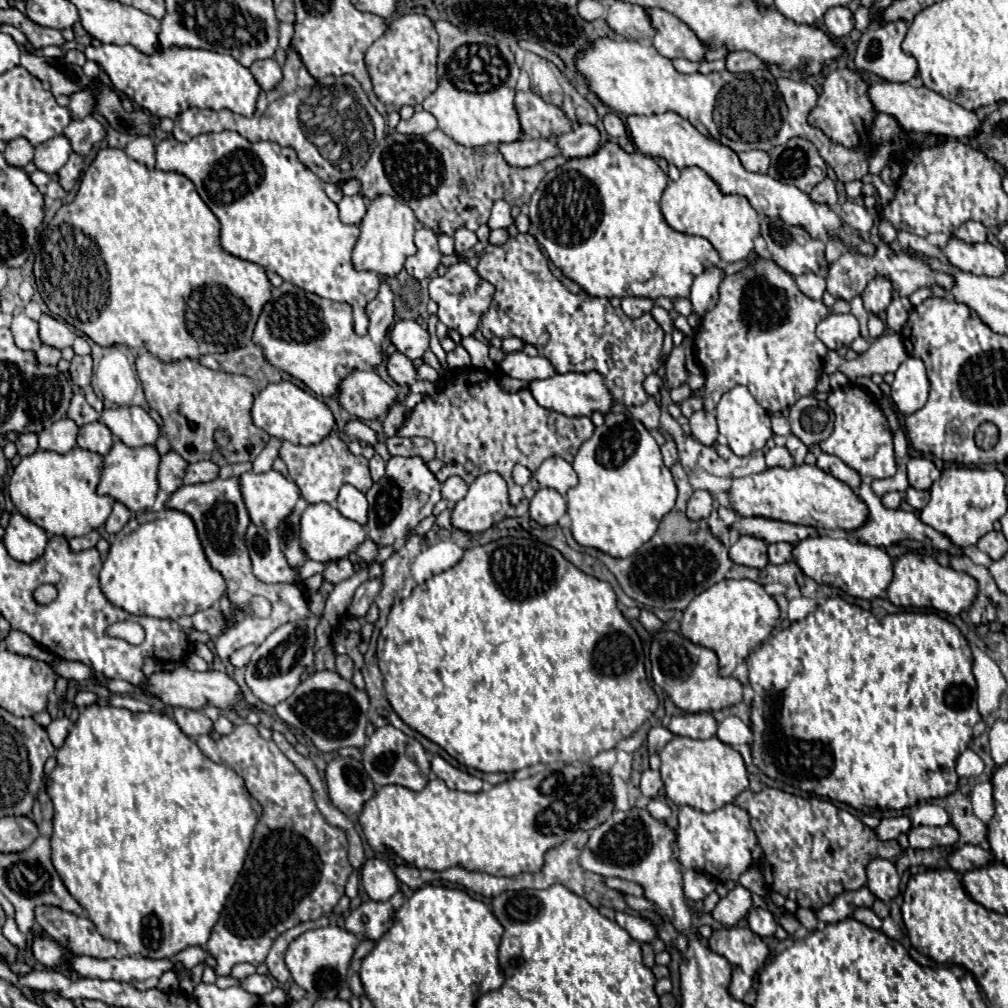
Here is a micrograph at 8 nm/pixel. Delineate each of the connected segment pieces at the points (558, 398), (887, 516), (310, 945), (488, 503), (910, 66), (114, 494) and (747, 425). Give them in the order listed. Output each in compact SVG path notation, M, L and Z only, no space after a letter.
M590 371L588 375L580 375L580 373L556 373L548 379L534 379L528 383L528 389L532 391L534 399L548 409L560 411L564 415L592 415L592 411L600 411L600 413L608 413L614 399L612 395L608 395L608 389L604 387L604 379L600 379L600 375L596 375L596 371Z
M862 479L860 489L858 489L858 495L860 495L860 497L864 499L864 503L870 507L870 519L868 519L860 529L848 531L848 533L854 535L856 539L860 539L862 543L876 545L876 547L888 547L888 545L898 543L898 541L902 541L902 539L916 539L916 541L924 543L926 547L932 547L932 549L936 549L936 551L946 551L946 553L950 553L950 555L954 555L954 557L958 557L958 555L964 553L964 551L962 551L960 547L956 547L946 535L942 535L942 533L938 533L936 529L932 529L932 527L928 527L926 523L922 523L914 513L906 513L906 511L902 511L902 509L896 509L896 511L894 511L894 509L886 509L886 507L880 503L880 497L876 497L874 491L870 489L868 479Z
M328 925L320 929L312 929L296 937L286 951L286 965L292 973L292 979L308 993L312 999L336 999L338 991L346 987L348 967L354 955L354 949L358 945L358 937L346 929L340 929L338 925Z
M484 473L474 479L464 499L452 509L452 525L468 531L480 533L496 525L508 515L510 501L506 481L500 473Z
M882 11L876 13L876 17L870 21L870 25L864 29L858 49L856 49L856 69L866 71L866 73L874 73L878 77L882 77L884 81L896 81L896 83L904 83L910 81L918 67L916 67L916 59L908 53L902 51L902 39L906 35L906 27L908 23L898 19L898 21L890 21L890 23L882 23Z
M116 439L110 453L104 457L104 471L98 485L98 493L110 495L112 499L124 503L130 511L150 509L158 493L158 465L160 465L160 453L156 451L154 445L134 449Z
M736 385L722 395L720 403L716 405L716 419L718 431L726 435L728 445L736 455L750 455L752 451L762 449L766 441L772 437L770 415L758 405L758 401L750 395L750 391L744 385Z

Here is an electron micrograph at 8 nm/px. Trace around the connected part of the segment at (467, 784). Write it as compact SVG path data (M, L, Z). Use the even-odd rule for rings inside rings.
M434 755L432 759L432 771L450 787L450 789L458 789L458 791L468 791L468 793L478 793L482 791L482 779L450 765L448 761L444 761L440 755Z

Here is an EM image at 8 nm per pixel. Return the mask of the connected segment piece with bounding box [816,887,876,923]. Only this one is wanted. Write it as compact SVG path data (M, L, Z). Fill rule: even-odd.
M862 887L858 891L844 891L840 893L830 905L824 905L820 911L816 911L816 917L824 923L836 923L840 919L846 919L854 913L856 907L872 907L874 895L868 891L868 887Z

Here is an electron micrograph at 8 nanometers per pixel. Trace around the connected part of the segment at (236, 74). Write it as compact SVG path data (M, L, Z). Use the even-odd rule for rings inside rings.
M101 44L96 48L88 45L84 54L88 60L96 61L98 65L102 65L106 69L110 81L114 83L114 87L118 91L122 91L124 95L134 99L142 109L150 111L156 117L176 119L176 115L180 115L180 111L186 111L188 107L214 109L214 111L230 109L230 111L240 113L244 117L252 117L256 111L256 99L258 99L260 87L254 81L252 73L228 55L218 55L218 53L206 51L206 49L178 49L178 47L172 47L172 49L158 53L158 55L142 55L132 45L120 47L120 45L115 44Z

